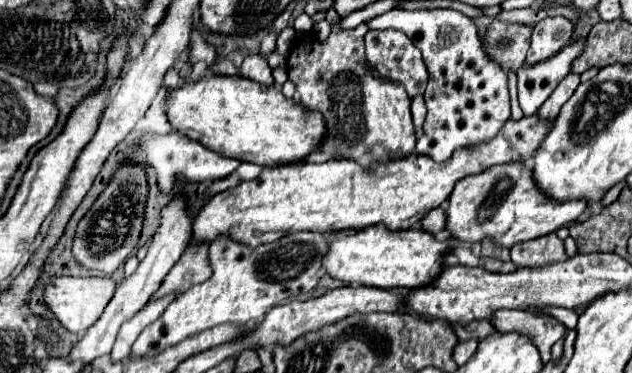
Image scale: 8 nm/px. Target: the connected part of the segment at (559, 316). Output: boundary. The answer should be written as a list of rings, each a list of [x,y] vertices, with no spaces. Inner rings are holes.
[[[542,308],[542,310],[532,310],[532,312],[544,312],[544,314],[550,314],[554,316],[558,322],[566,324],[566,328],[574,328],[576,326],[576,320],[578,320],[578,314],[574,310],[568,310],[568,308]]]

